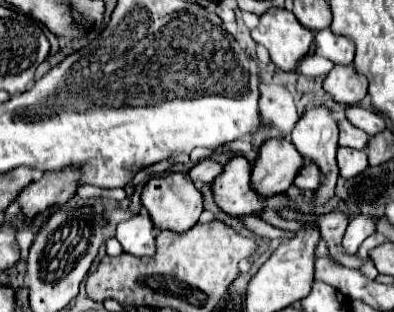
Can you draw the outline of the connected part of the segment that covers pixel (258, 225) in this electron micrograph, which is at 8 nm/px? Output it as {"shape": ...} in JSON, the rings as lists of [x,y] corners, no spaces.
{"shape":[[[253,215],[242,216],[240,220],[246,228],[248,228],[260,237],[265,237],[269,239],[275,239],[279,237],[291,239],[294,236],[294,233],[276,228],[271,224],[263,221],[259,217]]]}

